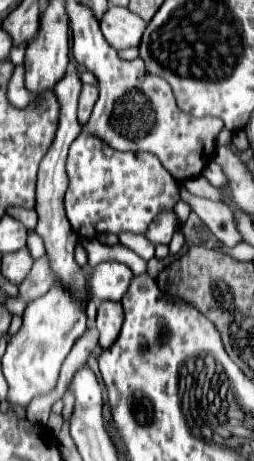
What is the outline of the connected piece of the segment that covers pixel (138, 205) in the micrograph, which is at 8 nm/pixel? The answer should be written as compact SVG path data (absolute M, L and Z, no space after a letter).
M79 135L67 159L69 187L65 211L79 239L95 239L101 233L121 235L125 231L143 233L163 209L173 209L179 197L179 183L151 153L117 153L101 139Z

